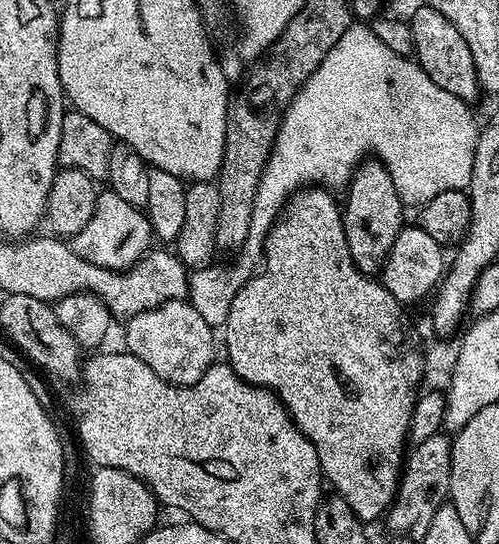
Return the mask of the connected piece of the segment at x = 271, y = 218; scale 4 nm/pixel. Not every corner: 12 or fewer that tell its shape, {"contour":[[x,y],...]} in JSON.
{"contour":[[372,26],[284,108],[249,236],[187,299],[224,328],[290,195],[381,160],[405,205],[468,188],[479,134]]}

